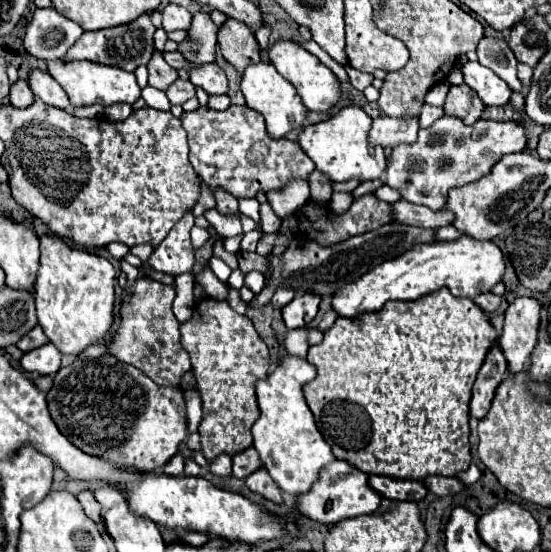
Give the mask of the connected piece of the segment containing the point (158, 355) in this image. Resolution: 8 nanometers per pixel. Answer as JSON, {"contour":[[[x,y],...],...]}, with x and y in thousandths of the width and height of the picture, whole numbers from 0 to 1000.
{"contour":[[[256,500],[238,529],[238,543],[223,543],[220,551],[220,591],[201,620],[201,641],[220,656],[252,667],[285,696],[325,703],[328,685],[336,674],[343,674],[347,659],[343,645],[325,623],[325,583],[310,562],[321,522]]]}

